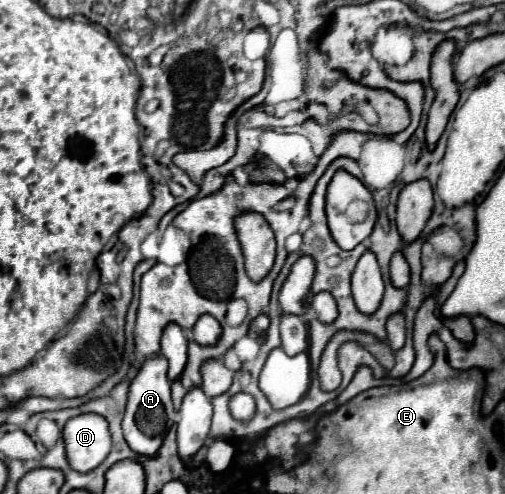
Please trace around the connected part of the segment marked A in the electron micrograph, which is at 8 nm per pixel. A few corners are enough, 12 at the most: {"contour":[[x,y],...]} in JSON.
{"contour":[[167,360],[143,364],[129,388],[123,436],[155,458],[173,404]]}

